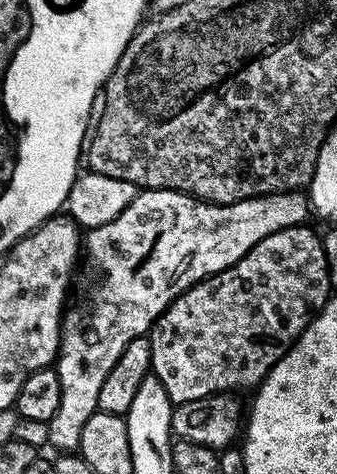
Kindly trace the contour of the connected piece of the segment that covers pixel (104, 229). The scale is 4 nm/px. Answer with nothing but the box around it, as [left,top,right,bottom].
[48,190,311,453]

